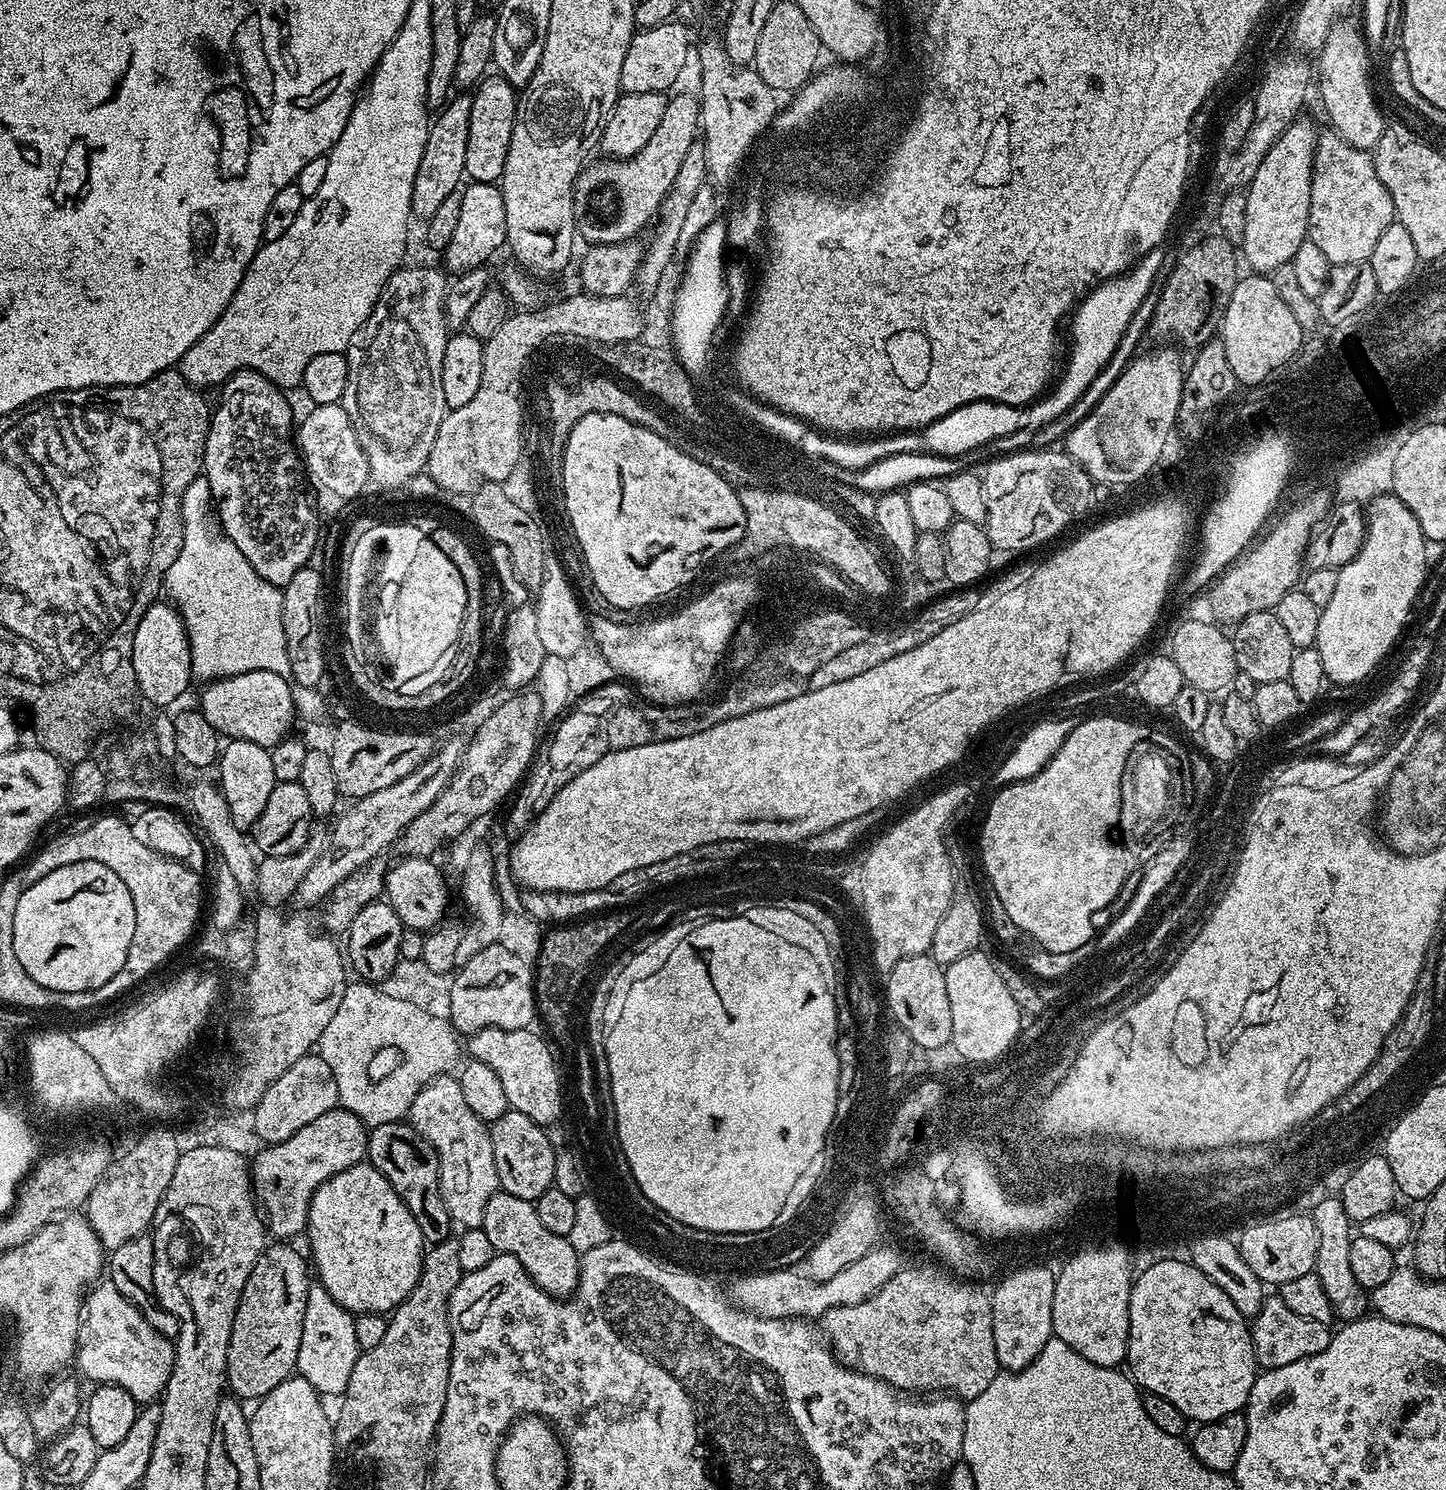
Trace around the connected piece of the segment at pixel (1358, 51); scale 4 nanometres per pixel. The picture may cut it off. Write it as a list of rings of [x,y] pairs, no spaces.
[[[1334,30],[1326,38],[1326,42],[1320,47],[1318,59],[1320,59],[1320,72],[1318,68],[1318,84],[1320,80],[1320,100],[1324,103],[1324,112],[1328,115],[1331,131],[1341,136],[1350,146],[1365,150],[1375,149],[1378,138],[1382,138],[1386,127],[1386,119],[1380,113],[1376,100],[1372,97],[1372,84],[1368,81],[1368,48],[1360,41],[1356,32],[1340,32]]]

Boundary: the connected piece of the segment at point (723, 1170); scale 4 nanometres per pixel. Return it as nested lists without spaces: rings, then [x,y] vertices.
[[[728,920],[728,924],[708,924],[708,928],[700,926],[700,932],[692,932],[676,952],[672,952],[672,960],[664,968],[664,972],[659,972],[657,976],[652,976],[652,980],[644,980],[644,984],[636,984],[632,988],[632,996],[623,996],[624,1001],[618,1012],[618,1022],[610,1029],[607,1029],[608,1036],[602,1041],[602,1047],[607,1064],[610,1066],[610,1087],[612,1087],[612,1109],[616,1115],[616,1130],[614,1139],[617,1140],[618,1150],[625,1155],[625,1160],[629,1164],[634,1181],[638,1182],[642,1193],[657,1207],[664,1211],[670,1218],[677,1219],[687,1227],[694,1227],[700,1231],[710,1232],[754,1232],[766,1230],[771,1226],[773,1217],[776,1214],[776,1207],[782,1208],[789,1197],[790,1189],[797,1181],[797,1175],[804,1171],[810,1164],[814,1154],[818,1154],[822,1149],[827,1131],[830,1130],[831,1122],[828,1116],[832,1116],[832,1096],[836,1096],[836,1052],[832,1052],[832,1000],[828,1000],[828,992],[824,992],[824,980],[820,980],[820,972],[816,972],[816,964],[804,956],[797,948],[788,948],[780,940],[776,940],[776,935],[768,932],[760,932],[759,926],[744,924],[744,920]]]

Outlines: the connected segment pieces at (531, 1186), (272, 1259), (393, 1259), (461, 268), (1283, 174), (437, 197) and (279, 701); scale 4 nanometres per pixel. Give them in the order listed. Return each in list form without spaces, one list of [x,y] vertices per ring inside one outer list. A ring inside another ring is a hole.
[[[506,1111],[502,1118],[491,1121],[492,1145],[494,1146],[494,1166],[498,1170],[499,1191],[514,1194],[514,1198],[526,1198],[533,1202],[553,1187],[554,1150],[545,1125],[526,1118],[521,1112]]]
[[[272,1242],[254,1262],[242,1290],[228,1347],[228,1382],[233,1397],[259,1402],[274,1386],[296,1372],[298,1346],[302,1346],[302,1322],[310,1287],[310,1264],[288,1242]]]
[[[370,1163],[350,1166],[316,1188],[307,1236],[318,1283],[347,1312],[390,1314],[412,1293],[420,1277],[426,1251],[422,1230],[394,1186]]]
[[[469,183],[463,191],[460,192],[460,201],[462,202],[462,210],[458,217],[458,227],[454,229],[454,234],[450,237],[450,242],[444,247],[442,259],[444,259],[443,267],[449,273],[459,274],[468,272],[472,268],[478,268],[487,265],[487,260],[499,250],[505,247],[508,235],[506,234],[506,202],[502,202],[502,194],[496,184],[478,184]]]
[[[1297,118],[1270,146],[1258,174],[1246,189],[1246,228],[1238,245],[1242,260],[1256,274],[1270,274],[1278,266],[1291,264],[1298,246],[1308,239],[1310,218],[1310,182],[1312,181],[1312,155],[1316,149],[1318,132],[1308,128],[1304,118]]]
[[[453,95],[429,123],[426,146],[420,152],[418,174],[410,177],[412,214],[416,218],[421,216],[421,221],[427,222],[434,214],[434,210],[438,210],[440,203],[450,198],[450,194],[461,187],[460,180],[465,179],[466,138],[470,138],[471,106],[471,95]]]
[[[270,670],[224,676],[203,685],[198,711],[221,737],[254,742],[271,750],[293,731],[292,719],[298,716],[298,704],[292,701],[291,687],[293,685],[285,677],[270,674]]]

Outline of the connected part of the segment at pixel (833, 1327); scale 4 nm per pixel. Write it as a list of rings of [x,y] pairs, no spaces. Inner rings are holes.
[[[928,1264],[922,1265],[921,1268],[901,1267],[900,1271],[894,1274],[894,1278],[890,1278],[890,1282],[886,1282],[886,1286],[882,1286],[884,1296],[878,1296],[875,1293],[870,1298],[866,1298],[866,1302],[858,1302],[854,1306],[838,1306],[825,1312],[822,1317],[822,1332],[835,1353],[835,1359],[848,1368],[855,1368],[857,1372],[875,1376],[876,1379],[886,1382],[898,1392],[905,1394],[951,1394],[961,1401],[967,1402],[978,1398],[978,1394],[982,1394],[982,1390],[986,1390],[986,1386],[990,1386],[990,1382],[994,1382],[994,1378],[1001,1371],[1000,1363],[994,1350],[992,1301],[989,1293],[987,1291],[983,1292],[978,1285],[967,1284],[967,1279],[961,1278],[943,1267],[935,1267],[931,1268]]]

